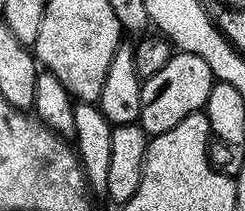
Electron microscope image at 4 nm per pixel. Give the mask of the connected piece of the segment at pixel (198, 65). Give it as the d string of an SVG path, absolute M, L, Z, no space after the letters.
M174 52L161 71L142 82L141 111L137 123L149 137L169 131L181 119L187 118L191 113L200 112L206 106L214 82L212 69L205 59L191 52Z

